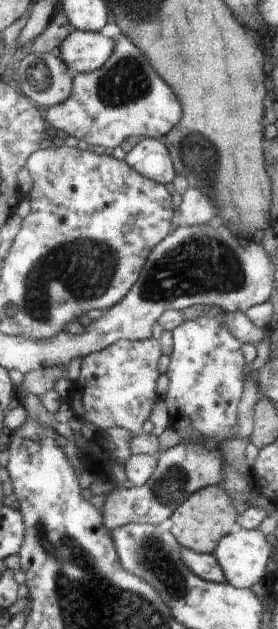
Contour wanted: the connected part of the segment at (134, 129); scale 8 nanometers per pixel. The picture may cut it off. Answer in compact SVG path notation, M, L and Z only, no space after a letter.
M121 31L114 40L114 53L105 65L91 73L73 74L73 93L65 102L45 109L47 123L75 139L110 150L129 137L163 139L181 119L181 107L125 33Z

